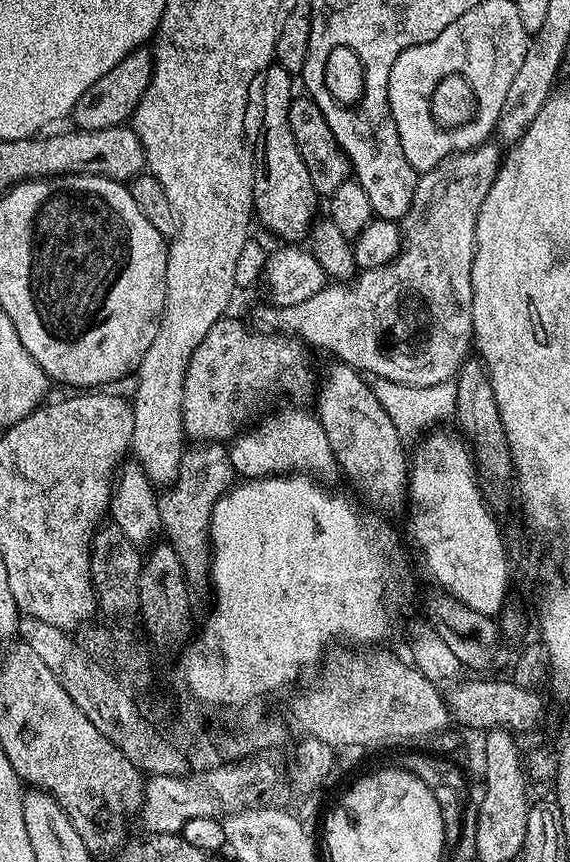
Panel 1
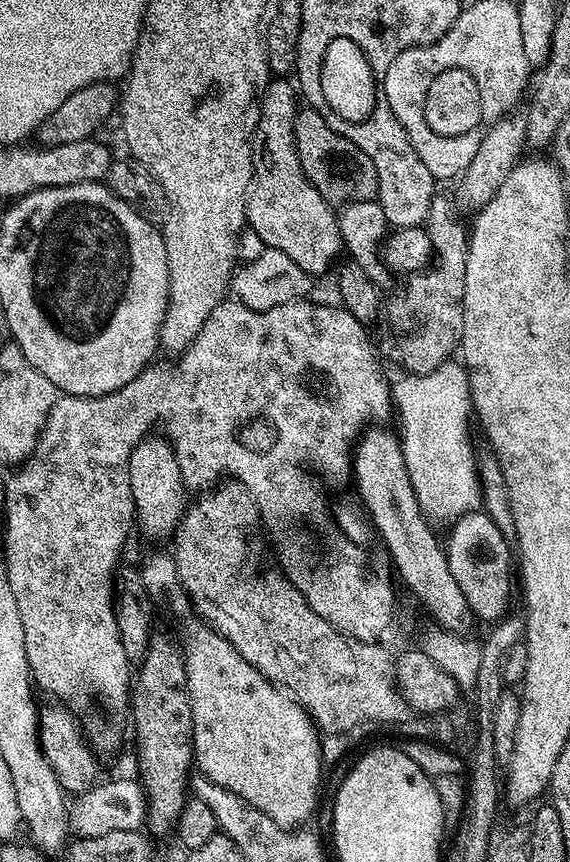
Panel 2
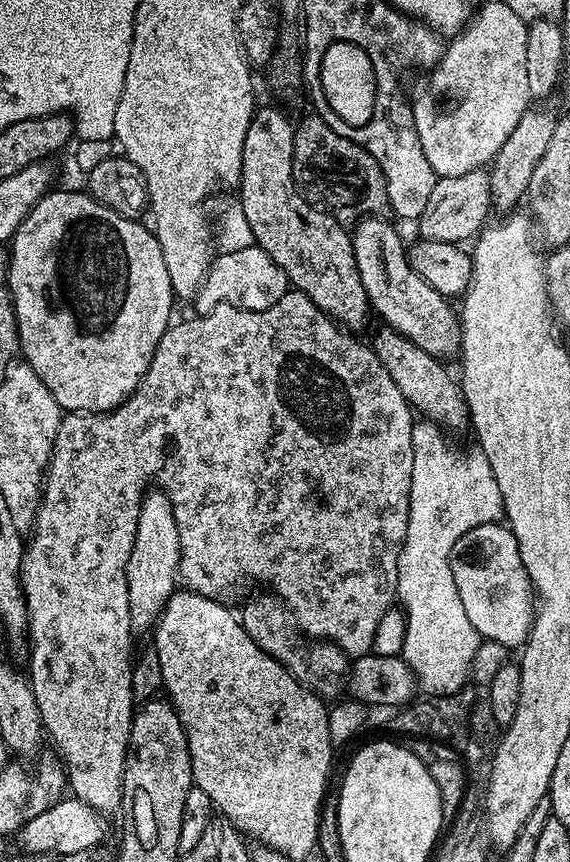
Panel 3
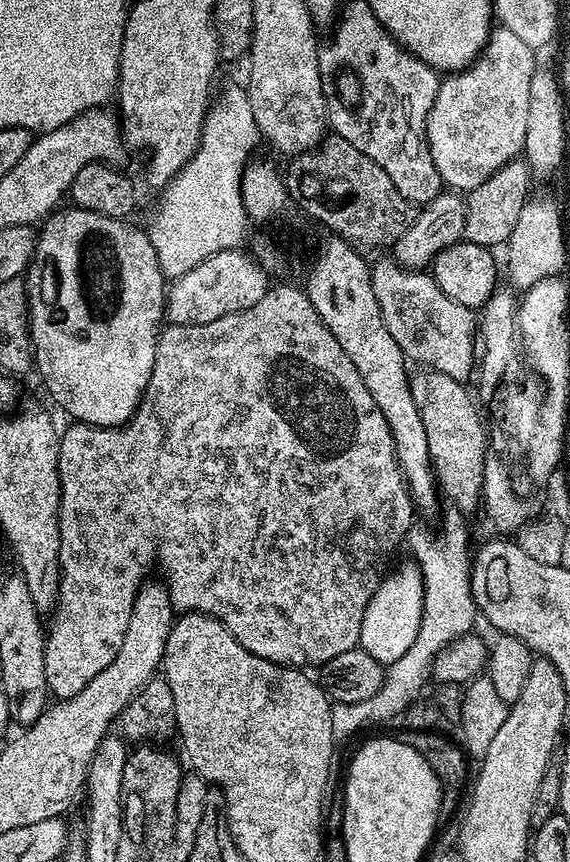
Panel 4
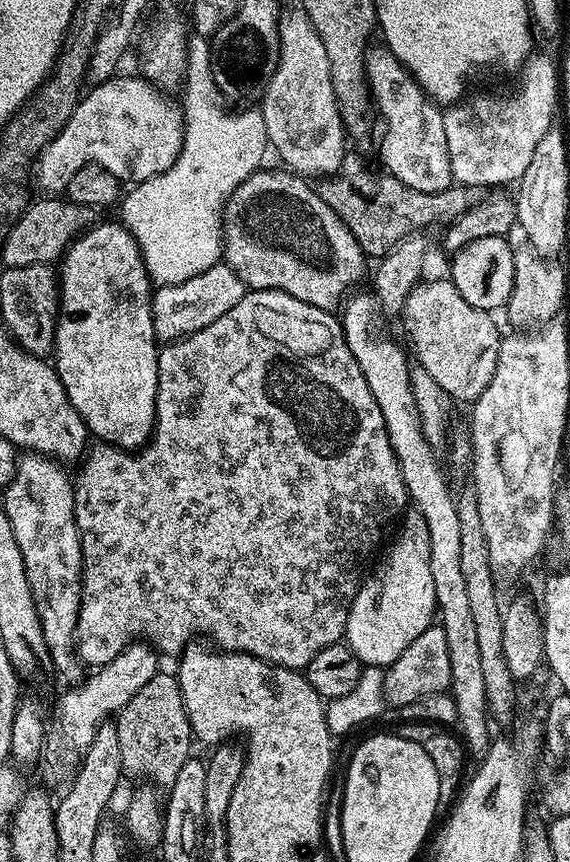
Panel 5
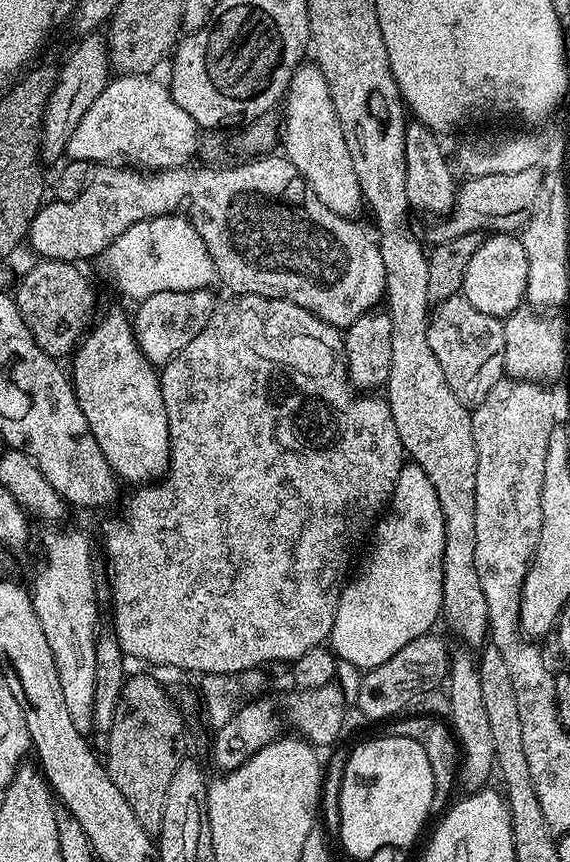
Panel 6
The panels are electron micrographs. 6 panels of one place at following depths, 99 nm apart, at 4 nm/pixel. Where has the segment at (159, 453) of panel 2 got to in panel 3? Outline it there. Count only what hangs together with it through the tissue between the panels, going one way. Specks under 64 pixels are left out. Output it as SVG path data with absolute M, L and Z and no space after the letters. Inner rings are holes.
M149 490L138 514L138 530L134 534L134 546L130 550L130 562L126 562L128 583L128 622L133 633L155 629L166 602L178 588L180 571L180 539L178 522L170 498L162 491Z

